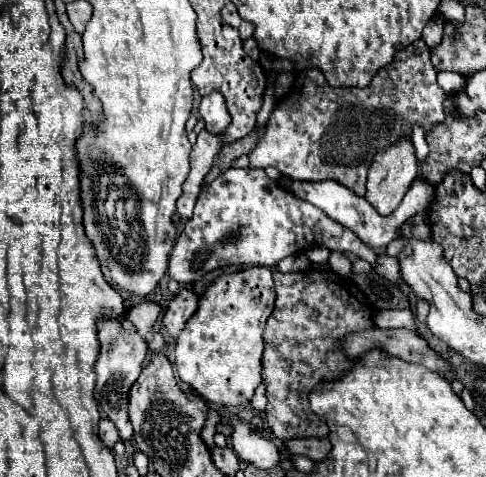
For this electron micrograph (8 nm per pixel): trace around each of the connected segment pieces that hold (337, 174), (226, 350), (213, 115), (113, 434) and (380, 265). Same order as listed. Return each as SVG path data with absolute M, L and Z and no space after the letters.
M418 39L410 47L398 51L390 67L384 67L374 75L374 79L364 87L330 87L316 67L306 69L296 75L292 93L280 101L266 125L258 147L248 155L250 167L266 169L276 167L282 175L300 179L300 181L324 181L334 179L344 187L352 189L356 195L366 193L366 173L374 161L378 151L384 151L402 139L410 139L412 127L420 125L424 133L430 133L430 127L442 123L446 119L444 101L448 93L436 81L438 69L430 61L430 47Z
M248 267L234 275L218 277L198 301L196 313L186 323L184 331L176 339L174 365L184 383L188 383L198 395L216 405L246 405L250 403L254 389L262 383L262 351L264 351L264 325L274 309L274 283L270 267Z
M210 93L210 95L202 97L198 111L200 111L200 117L206 121L206 129L210 133L220 135L230 125L230 115L228 115L228 109L224 105L222 93Z
M102 419L100 421L100 439L102 439L102 443L108 447L108 449L112 449L114 447L114 443L120 439L118 437L118 431L116 431L116 427L114 427L114 423L110 423L110 419Z
M380 255L378 263L376 263L376 271L386 277L392 283L402 283L402 273L400 273L400 261L398 257L390 257L390 255Z

